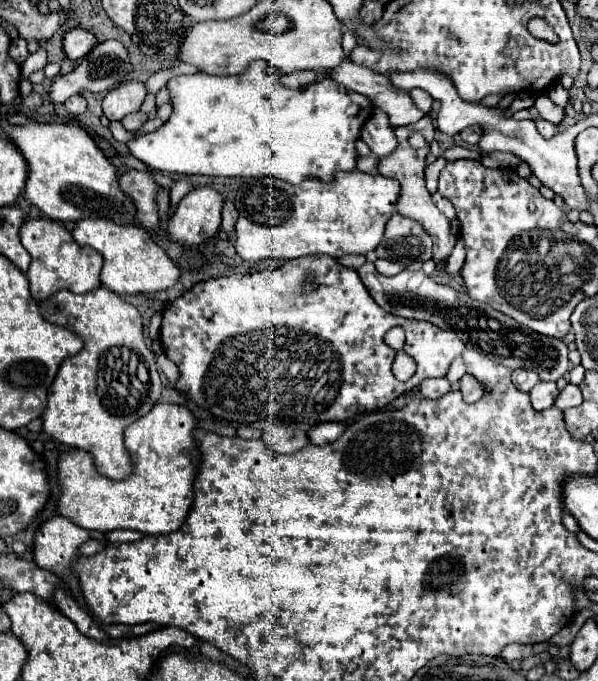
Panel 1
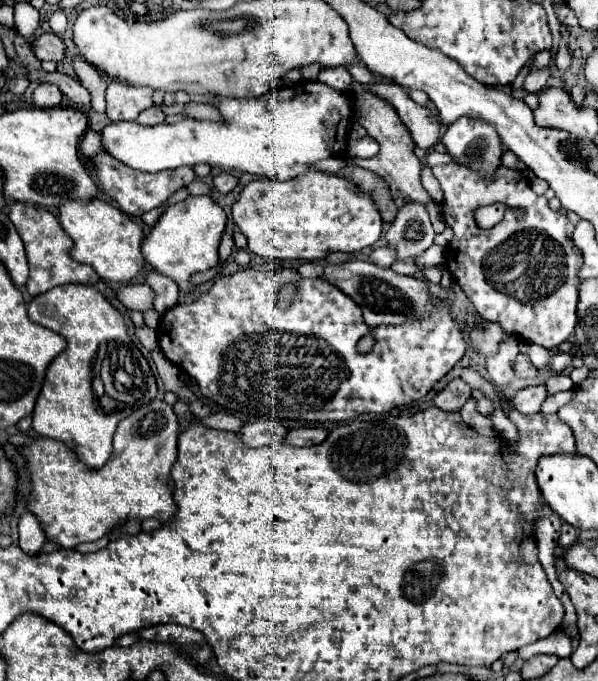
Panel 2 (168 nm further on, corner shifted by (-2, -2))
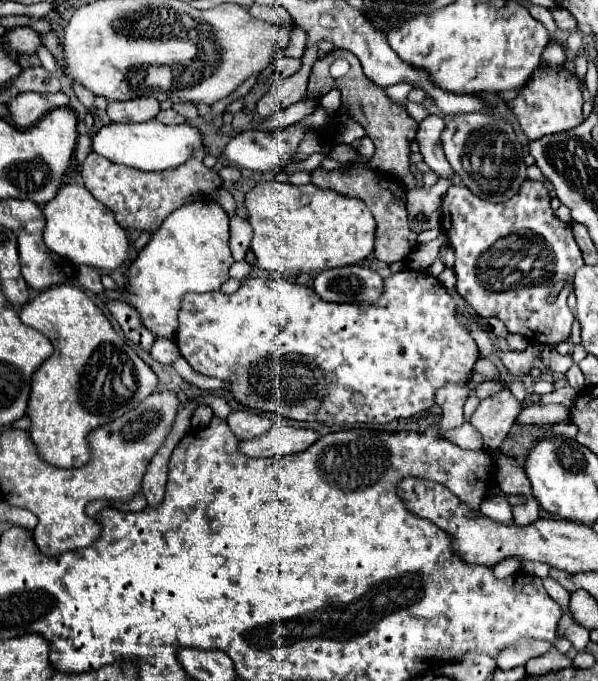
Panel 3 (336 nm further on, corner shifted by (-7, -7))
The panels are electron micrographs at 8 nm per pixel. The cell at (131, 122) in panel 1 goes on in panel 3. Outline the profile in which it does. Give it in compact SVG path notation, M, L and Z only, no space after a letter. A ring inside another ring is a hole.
M173 108L171 110L161 110L157 114L157 120L163 122L163 124L185 124L185 116L181 116L179 112L175 112Z

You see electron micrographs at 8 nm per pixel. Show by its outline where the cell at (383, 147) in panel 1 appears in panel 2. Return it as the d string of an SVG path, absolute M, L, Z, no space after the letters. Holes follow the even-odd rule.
M362 137L358 141L350 141L348 147L350 147L348 153L354 159L368 159L378 153L378 143L372 137Z

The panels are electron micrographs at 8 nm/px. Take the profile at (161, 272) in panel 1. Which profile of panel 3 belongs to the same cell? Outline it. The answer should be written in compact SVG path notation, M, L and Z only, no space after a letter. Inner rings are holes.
M63 184L59 194L43 206L45 230L43 242L49 250L57 252L61 258L69 260L75 266L93 266L101 270L119 268L129 252L127 232L115 222L113 212L91 196L89 190L81 184Z

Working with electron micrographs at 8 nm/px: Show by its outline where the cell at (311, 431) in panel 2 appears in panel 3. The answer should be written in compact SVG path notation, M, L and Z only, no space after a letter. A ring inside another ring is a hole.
M275 424L267 434L261 434L261 438L253 438L251 442L239 442L239 450L245 456L255 456L255 458L285 456L285 454L297 454L297 450L305 450L317 438L319 434L313 430Z

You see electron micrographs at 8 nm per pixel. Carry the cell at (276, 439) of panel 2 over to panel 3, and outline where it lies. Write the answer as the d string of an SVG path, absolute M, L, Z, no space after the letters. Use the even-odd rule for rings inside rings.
M247 408L233 410L227 418L227 424L239 440L251 440L255 436L261 436L273 426L273 422L269 418L261 418Z

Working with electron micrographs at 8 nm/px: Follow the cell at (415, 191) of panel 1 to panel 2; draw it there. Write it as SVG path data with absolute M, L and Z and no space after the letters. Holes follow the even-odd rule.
M354 83L350 91L352 91L352 101L354 101L358 123L368 131L370 137L374 137L380 143L380 153L376 157L370 157L370 159L360 159L358 165L364 167L364 169L368 169L368 171L372 171L372 173L376 173L378 177L382 177L388 183L390 193L392 193L398 209L402 205L406 205L408 201L416 201L416 203L420 203L420 205L424 205L428 209L430 219L432 219L436 231L444 229L444 219L442 219L442 213L440 213L440 205L434 203L434 199L428 195L428 191L420 183L422 163L414 155L414 147L416 145L412 141L412 135L408 133L408 129L404 127L404 123L400 121L400 117L392 109L392 105L388 105L386 101L382 101L380 97L376 97L374 93L368 93L358 83Z

